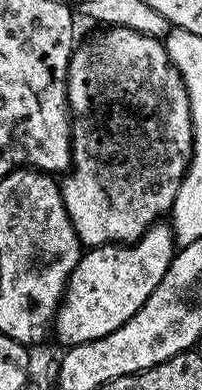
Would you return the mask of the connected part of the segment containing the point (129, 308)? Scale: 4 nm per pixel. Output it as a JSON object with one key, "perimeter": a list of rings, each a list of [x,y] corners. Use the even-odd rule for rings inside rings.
{"perimeter":[[[155,224],[146,231],[144,237],[137,242],[125,244],[111,244],[109,246],[96,246],[87,249],[78,259],[78,267],[70,273],[70,279],[66,285],[66,291],[62,294],[62,301],[58,304],[58,313],[55,314],[52,323],[52,334],[63,342],[63,347],[69,348],[76,344],[84,344],[92,340],[100,340],[116,328],[120,328],[130,319],[152,296],[152,292],[164,280],[168,272],[170,262],[176,253],[176,239],[173,229],[166,224]]]}

